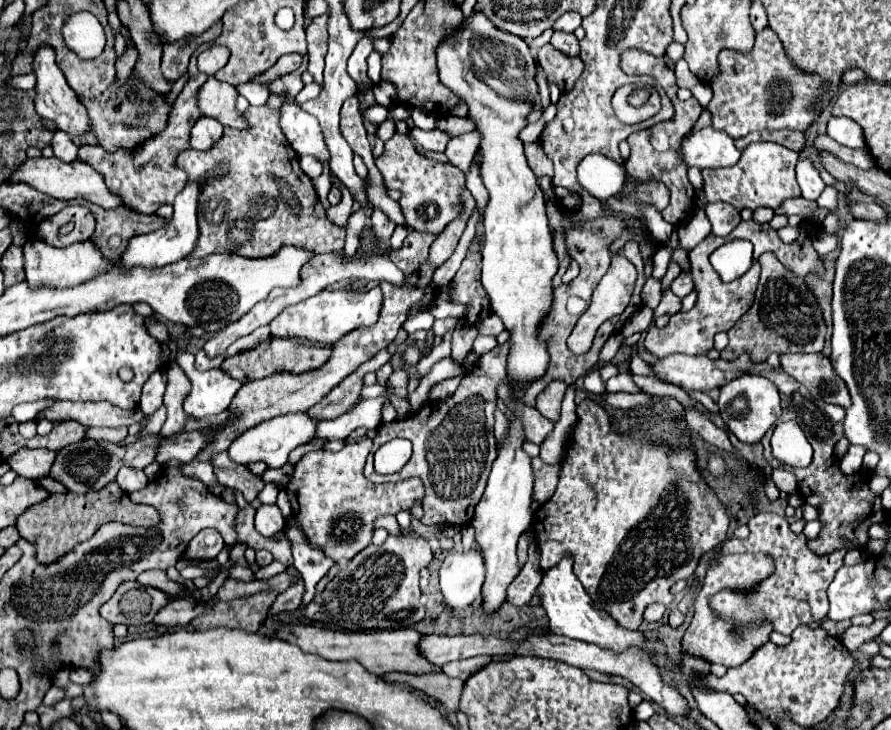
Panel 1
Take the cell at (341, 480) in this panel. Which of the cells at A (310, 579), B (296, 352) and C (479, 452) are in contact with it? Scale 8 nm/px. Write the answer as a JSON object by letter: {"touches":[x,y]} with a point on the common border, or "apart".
{"A":{"touches":[311,540]},"B":"apart","C":{"touches":[391,482]}}

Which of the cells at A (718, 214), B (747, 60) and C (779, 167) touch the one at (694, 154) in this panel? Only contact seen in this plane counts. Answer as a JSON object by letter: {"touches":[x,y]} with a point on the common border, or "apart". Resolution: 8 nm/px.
{"A":"apart","B":{"touches":[723,131]},"C":{"touches":[724,166]}}

